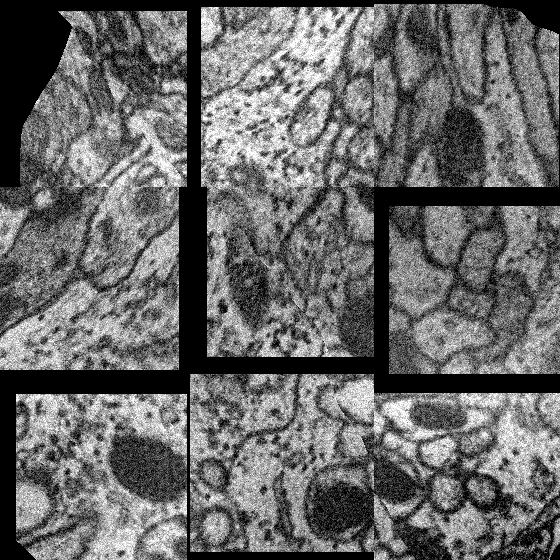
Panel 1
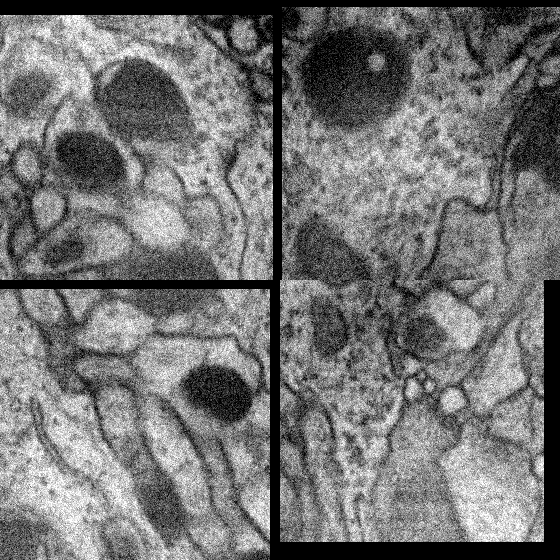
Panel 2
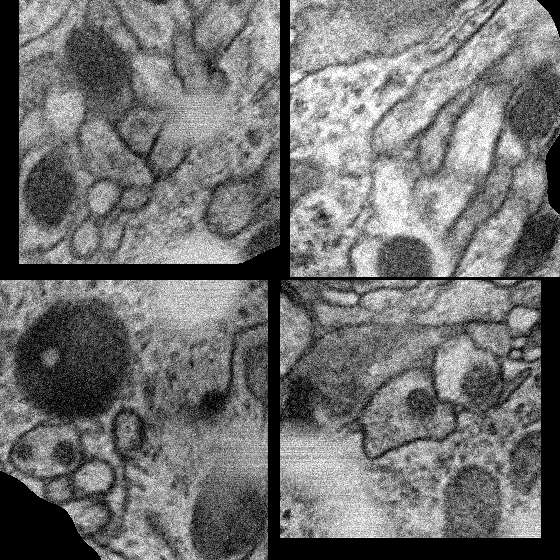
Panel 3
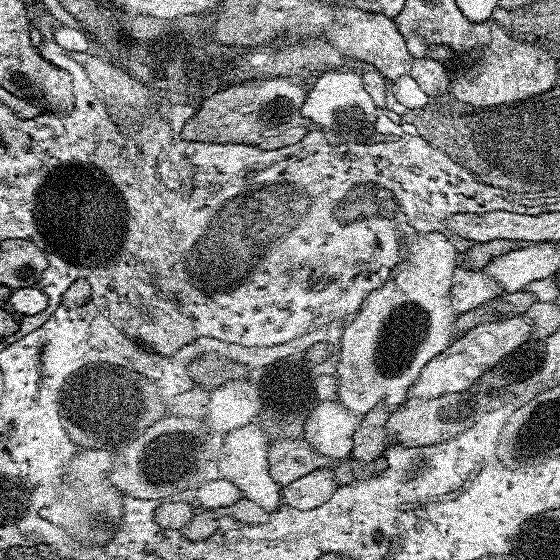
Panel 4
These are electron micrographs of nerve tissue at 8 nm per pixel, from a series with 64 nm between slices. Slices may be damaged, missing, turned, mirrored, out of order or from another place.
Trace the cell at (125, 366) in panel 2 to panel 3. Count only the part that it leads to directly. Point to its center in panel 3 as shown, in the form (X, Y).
(194, 66)

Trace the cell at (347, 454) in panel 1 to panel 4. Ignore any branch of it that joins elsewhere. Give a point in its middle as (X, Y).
(190, 405)

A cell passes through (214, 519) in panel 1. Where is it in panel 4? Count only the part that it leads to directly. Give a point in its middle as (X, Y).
(26, 300)

